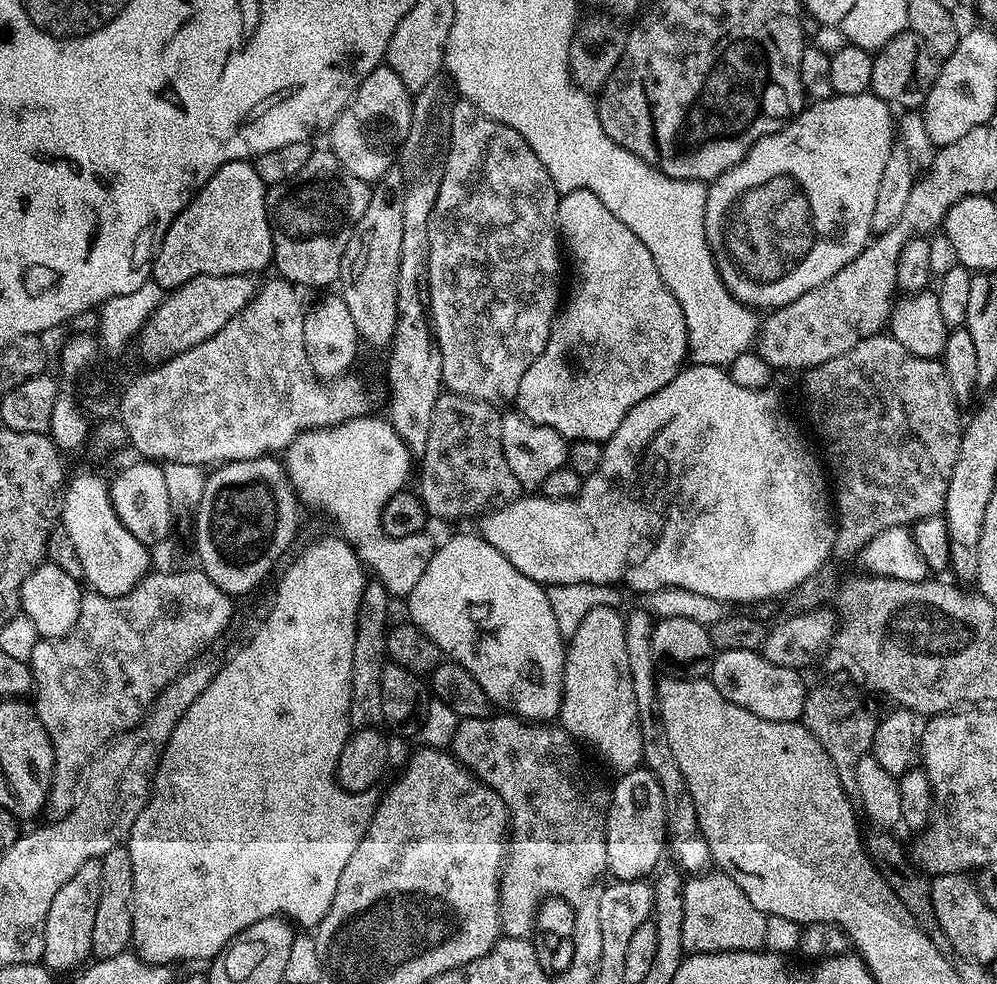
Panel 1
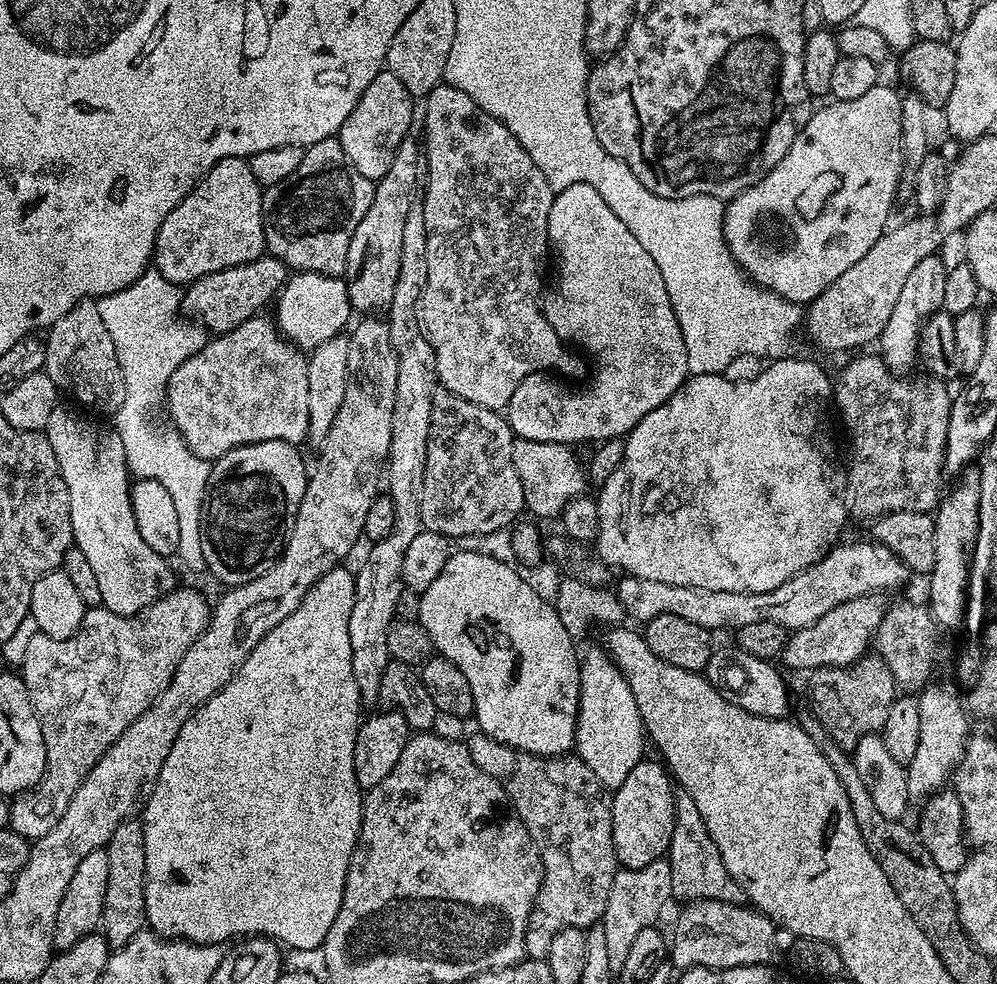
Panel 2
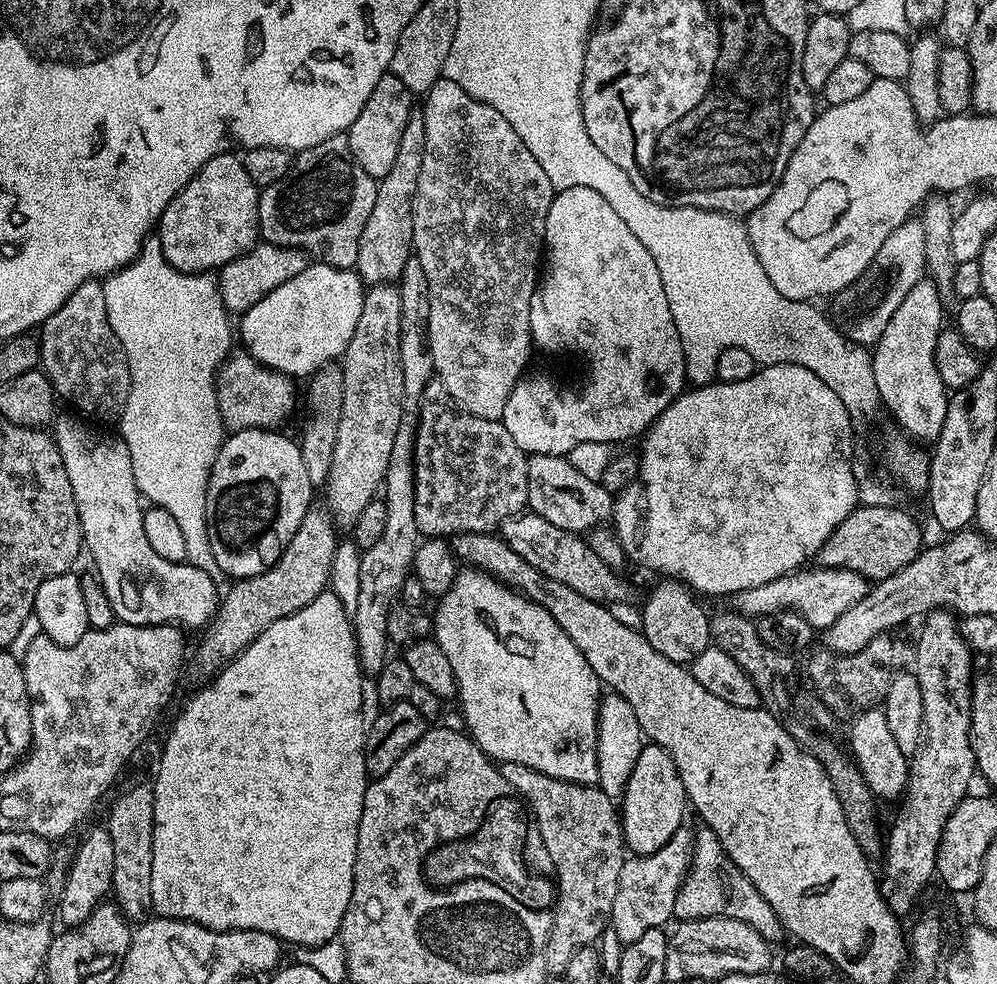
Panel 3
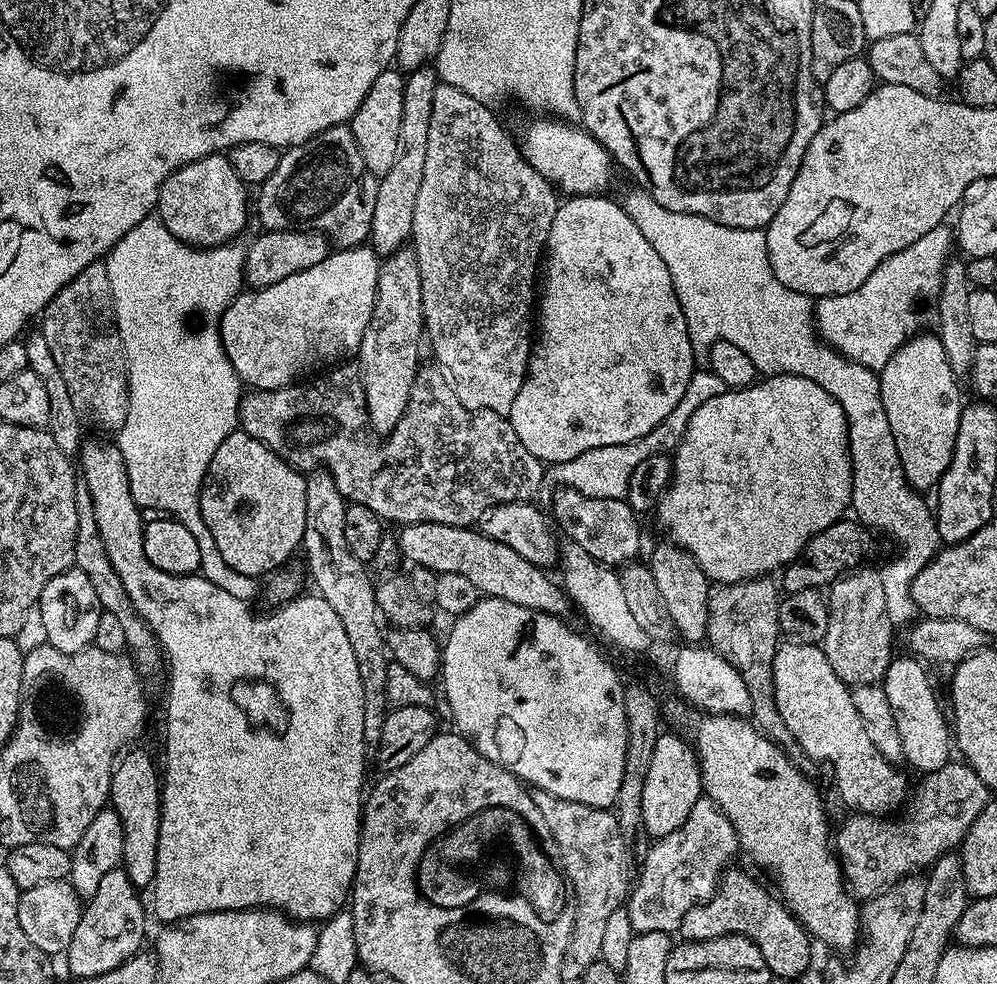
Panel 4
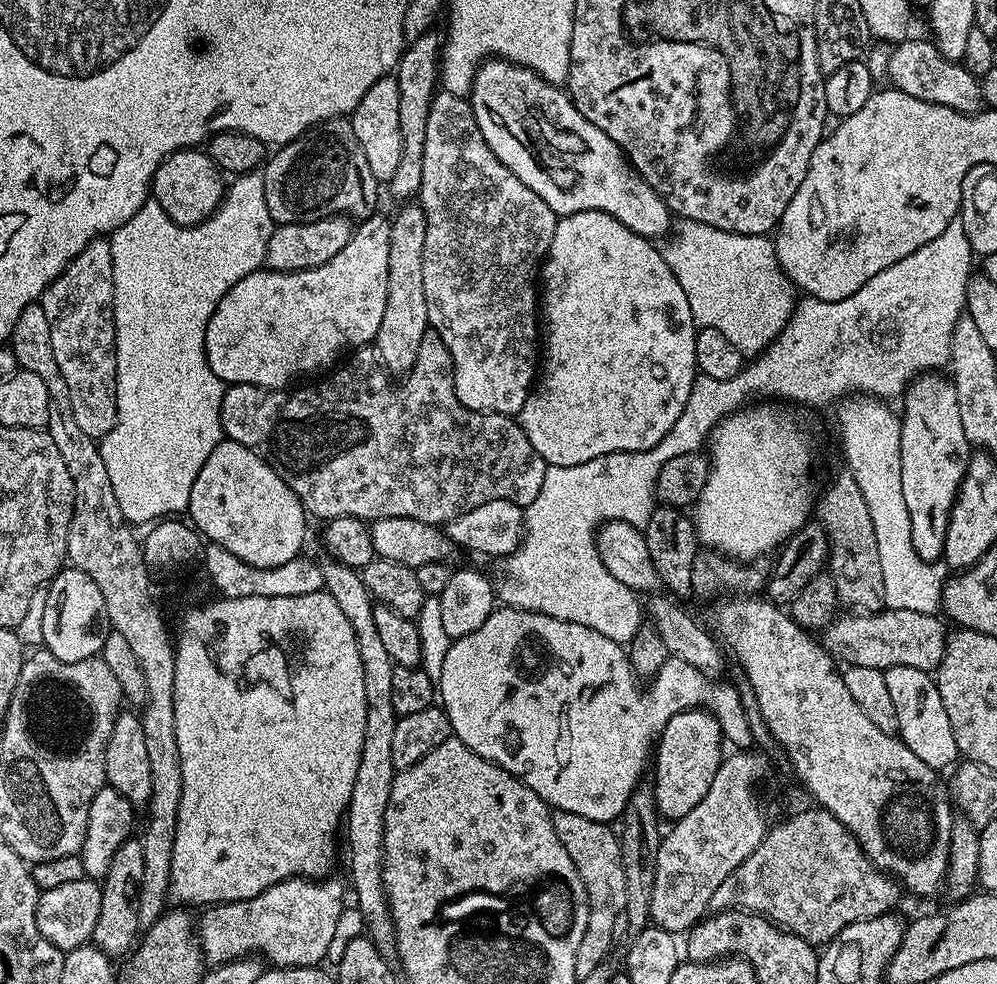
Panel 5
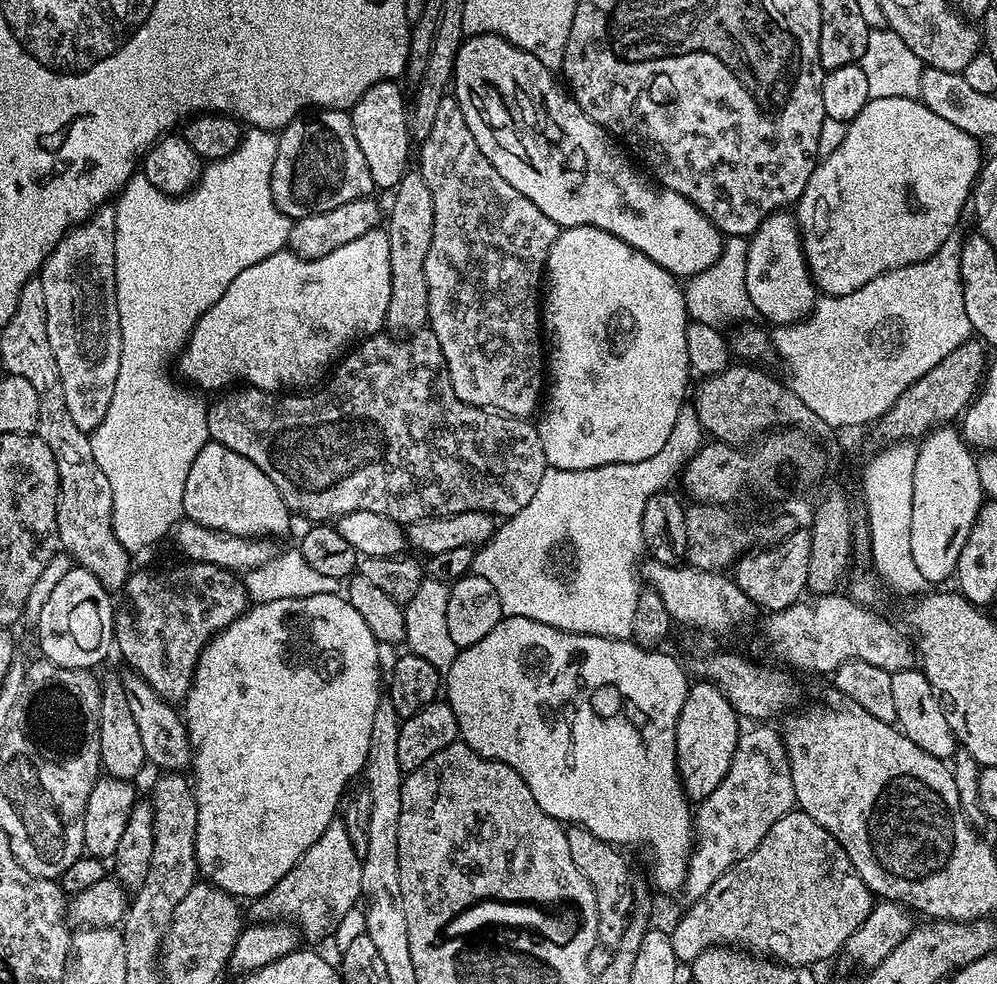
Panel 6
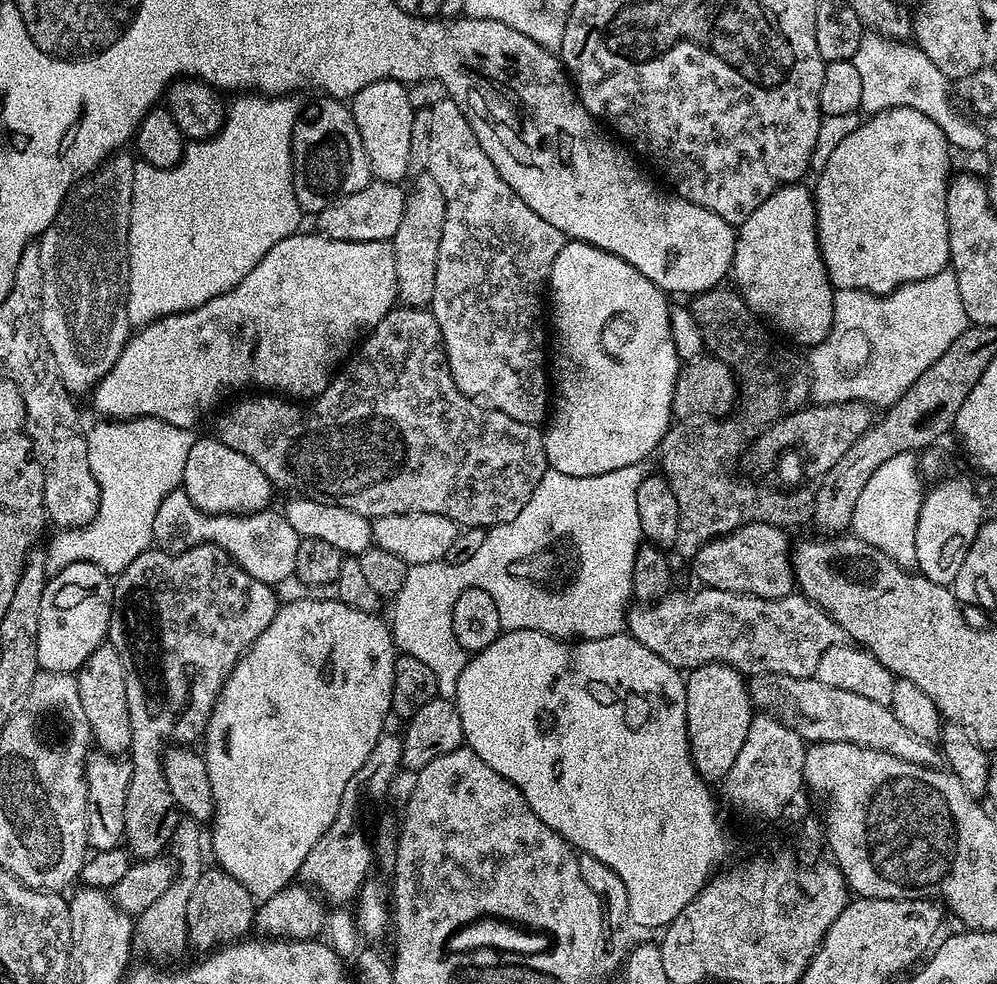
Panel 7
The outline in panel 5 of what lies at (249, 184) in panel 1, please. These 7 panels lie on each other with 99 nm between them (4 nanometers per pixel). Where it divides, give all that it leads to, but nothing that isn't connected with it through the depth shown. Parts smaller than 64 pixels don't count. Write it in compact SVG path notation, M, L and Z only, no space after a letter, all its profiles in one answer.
M184 148L167 156L152 175L151 199L166 210L166 214L176 224L201 224L212 215L224 198L226 176L220 167L208 156L207 151L196 148Z

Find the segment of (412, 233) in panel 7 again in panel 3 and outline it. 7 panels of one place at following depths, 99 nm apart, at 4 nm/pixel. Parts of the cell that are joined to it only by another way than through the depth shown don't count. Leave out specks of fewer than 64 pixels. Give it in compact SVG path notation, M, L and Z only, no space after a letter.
M395 283L373 284L364 293L362 315L350 346L342 357L344 397L342 418L338 422L338 438L334 438L334 458L330 474L322 485L324 508L332 520L344 530L366 510L371 500L377 499L384 483L390 450L394 450L394 434L404 413L402 390L402 298Z

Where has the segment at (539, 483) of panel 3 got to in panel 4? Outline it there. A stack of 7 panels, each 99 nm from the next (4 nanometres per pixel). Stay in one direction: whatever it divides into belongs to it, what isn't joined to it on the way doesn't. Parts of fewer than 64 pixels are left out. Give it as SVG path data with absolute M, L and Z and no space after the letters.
M563 486L555 489L552 496L551 517L558 525L559 531L568 535L571 543L582 546L586 554L590 554L605 566L623 566L635 561L640 552L640 524L638 514L628 505L627 499L611 500L610 498L594 498L582 494L573 488Z

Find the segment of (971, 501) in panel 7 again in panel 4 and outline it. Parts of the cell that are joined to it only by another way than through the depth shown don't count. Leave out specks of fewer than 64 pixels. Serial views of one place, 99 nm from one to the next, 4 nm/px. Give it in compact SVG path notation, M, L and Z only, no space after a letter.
M931 333L909 337L886 366L881 368L878 375L882 404L885 407L886 418L889 419L891 434L894 435L899 460L903 464L904 476L915 490L931 491L939 483L942 474L948 469L950 458L953 457L958 422L964 405L964 398L957 384L959 382L957 375L954 374L948 362L944 346L937 335Z

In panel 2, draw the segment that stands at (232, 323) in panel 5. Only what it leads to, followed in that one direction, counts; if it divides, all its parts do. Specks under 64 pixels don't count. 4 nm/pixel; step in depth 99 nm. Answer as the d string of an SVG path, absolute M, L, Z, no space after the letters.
M313 272L295 273L275 297L275 308L274 319L281 336L285 336L301 350L313 350L341 335L349 327L348 319L354 315L348 297L347 279Z

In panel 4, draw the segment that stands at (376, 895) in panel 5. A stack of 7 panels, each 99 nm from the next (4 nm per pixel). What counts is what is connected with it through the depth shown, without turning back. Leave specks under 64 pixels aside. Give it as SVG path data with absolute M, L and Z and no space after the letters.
M313 470L306 476L306 530L302 553L308 559L308 572L316 583L315 591L326 602L330 602L334 614L342 621L346 630L346 638L350 638L350 647L354 650L354 658L358 661L358 678L362 678L362 694L364 695L364 742L374 746L382 734L382 722L388 717L390 705L386 698L386 670L390 663L386 632L376 607L376 585L373 577L368 577L365 561L354 558L350 554L350 546L346 546L345 519L348 504L344 495L338 490L332 475L326 470Z

